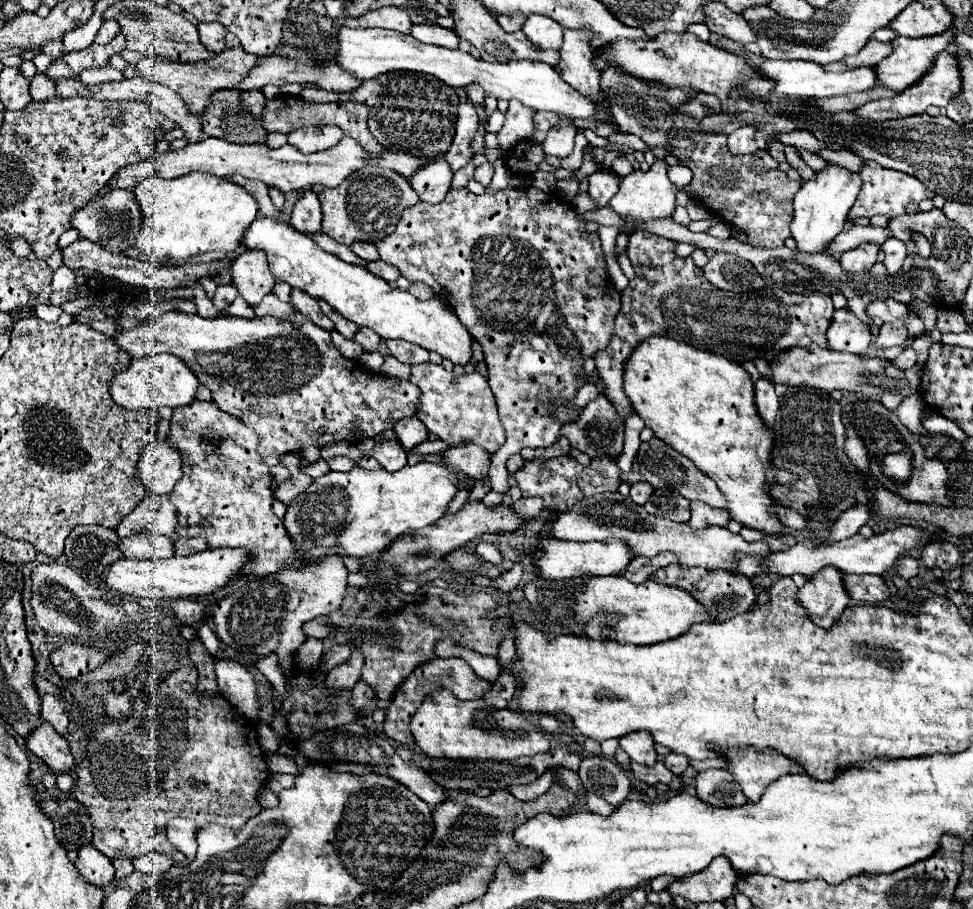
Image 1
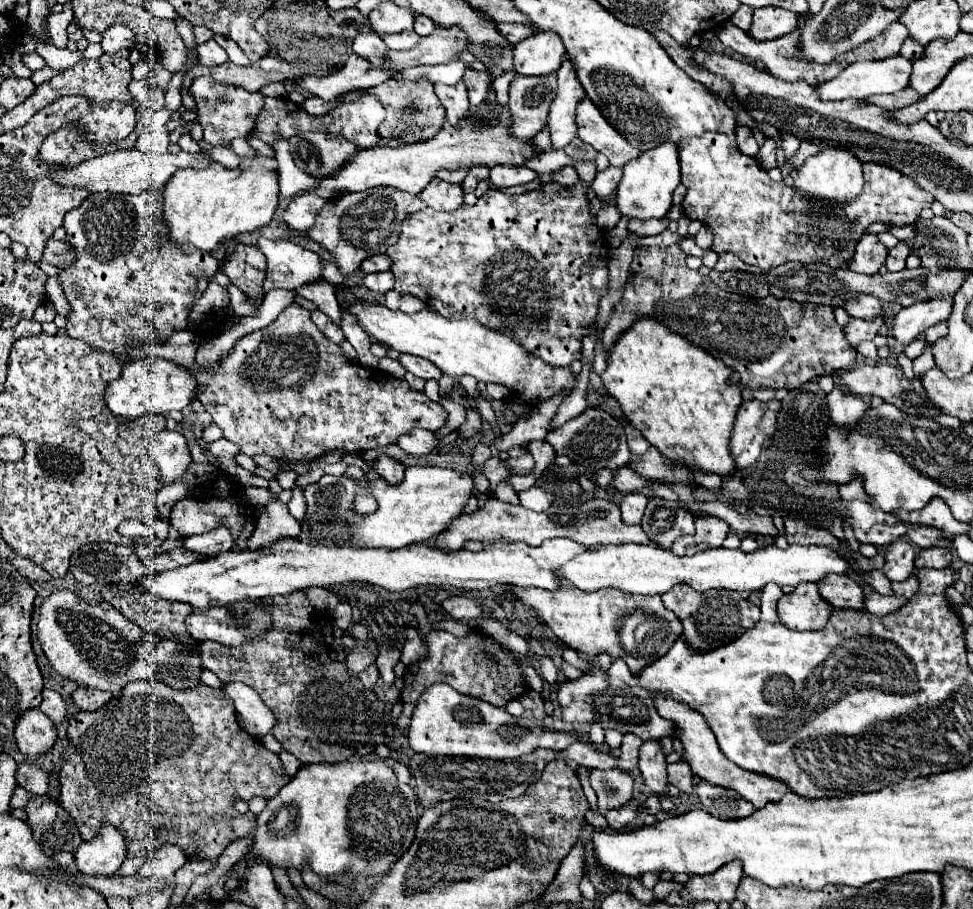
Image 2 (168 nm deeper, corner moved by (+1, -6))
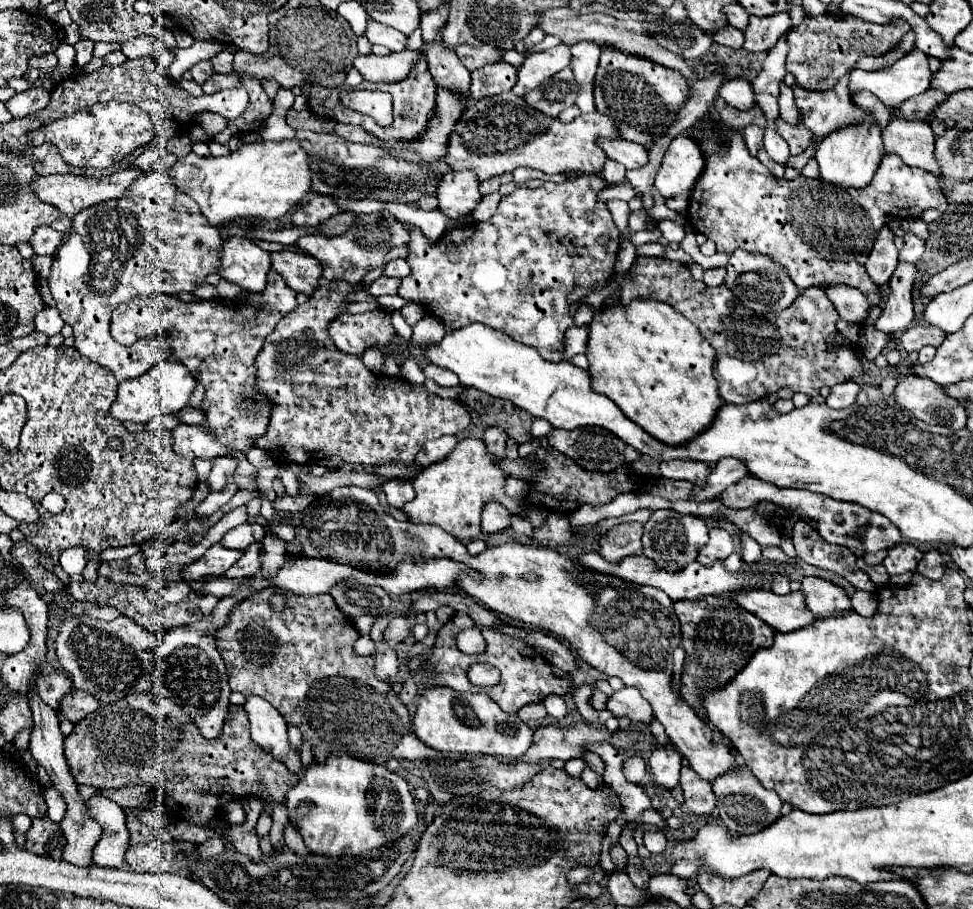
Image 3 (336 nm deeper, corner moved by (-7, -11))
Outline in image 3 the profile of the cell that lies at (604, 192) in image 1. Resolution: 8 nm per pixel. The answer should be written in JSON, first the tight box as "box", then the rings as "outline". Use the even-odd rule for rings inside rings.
{"box":[601,161,625,185],"outline":[[[607,161],[603,171],[601,171],[603,179],[607,185],[619,185],[619,183],[625,183],[625,167],[621,163],[615,163],[615,161]]]}

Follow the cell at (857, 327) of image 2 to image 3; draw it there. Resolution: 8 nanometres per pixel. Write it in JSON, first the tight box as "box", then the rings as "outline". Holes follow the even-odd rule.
{"box":[873,263,915,333],"outline":[[[899,263],[889,285],[891,295],[881,311],[881,315],[873,321],[875,329],[883,333],[897,333],[909,327],[913,321],[913,301],[911,301],[911,289],[915,281],[915,265]]]}

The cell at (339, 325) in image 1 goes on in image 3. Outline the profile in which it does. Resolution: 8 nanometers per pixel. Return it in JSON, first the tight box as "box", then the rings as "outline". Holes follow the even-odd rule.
{"box":[271,251,323,293],"outline":[[[279,251],[271,253],[273,269],[281,273],[287,281],[287,285],[297,291],[297,293],[315,293],[319,279],[323,275],[323,265],[311,257],[311,255],[301,255],[293,251]]]}

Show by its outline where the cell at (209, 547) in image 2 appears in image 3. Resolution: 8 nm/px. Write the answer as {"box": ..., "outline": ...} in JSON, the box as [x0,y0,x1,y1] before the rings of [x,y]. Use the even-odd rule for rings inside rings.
{"box":[219,521,265,549],"outline":[[[245,521],[243,525],[231,529],[229,533],[223,535],[223,539],[219,541],[223,547],[227,549],[245,549],[247,545],[259,541],[265,537],[265,529],[259,525],[259,523],[251,523],[251,521]]]}

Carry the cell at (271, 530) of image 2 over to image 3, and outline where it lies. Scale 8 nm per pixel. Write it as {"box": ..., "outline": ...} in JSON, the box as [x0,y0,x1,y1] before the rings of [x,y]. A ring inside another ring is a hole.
{"box":[225,541,263,577],"outline":[[[261,541],[251,543],[247,549],[243,549],[243,557],[237,563],[233,563],[225,575],[231,575],[231,577],[255,575],[257,569],[261,569],[261,555],[263,555]]]}

